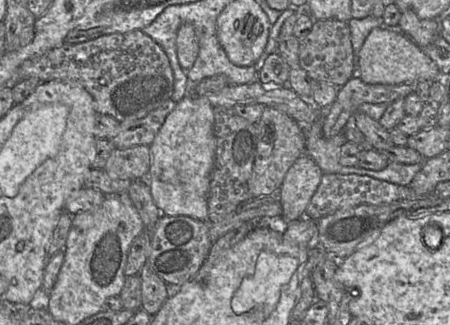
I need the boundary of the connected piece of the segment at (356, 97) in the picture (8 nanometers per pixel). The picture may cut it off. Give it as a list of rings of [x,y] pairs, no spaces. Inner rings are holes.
[[[360,77],[350,78],[338,91],[325,117],[322,133],[328,139],[339,134],[362,103],[387,103],[404,99],[413,92],[413,83],[399,85],[368,84]]]

